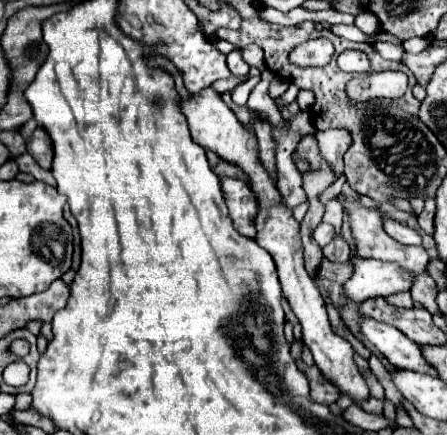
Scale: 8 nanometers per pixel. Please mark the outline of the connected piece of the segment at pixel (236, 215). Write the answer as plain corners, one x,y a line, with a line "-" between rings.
224,178
222,180
222,192
226,198
228,214
234,222
234,228
248,236
256,236
256,214
258,214
258,198
252,192
250,184
244,180
234,180
234,178

